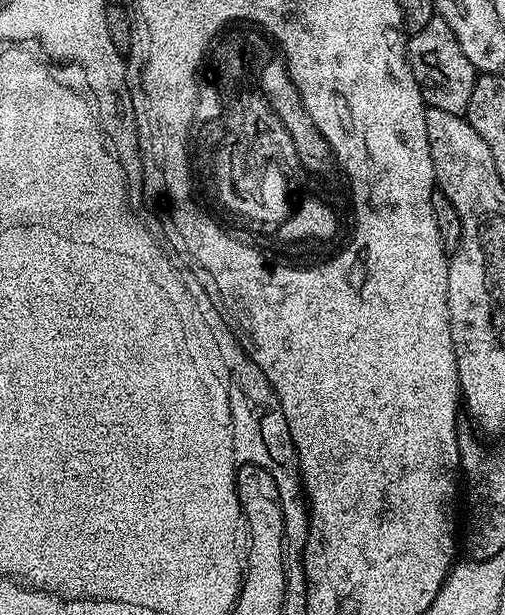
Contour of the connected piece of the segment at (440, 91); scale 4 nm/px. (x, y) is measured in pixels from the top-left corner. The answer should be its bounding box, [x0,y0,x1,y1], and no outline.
[406,16,476,115]

